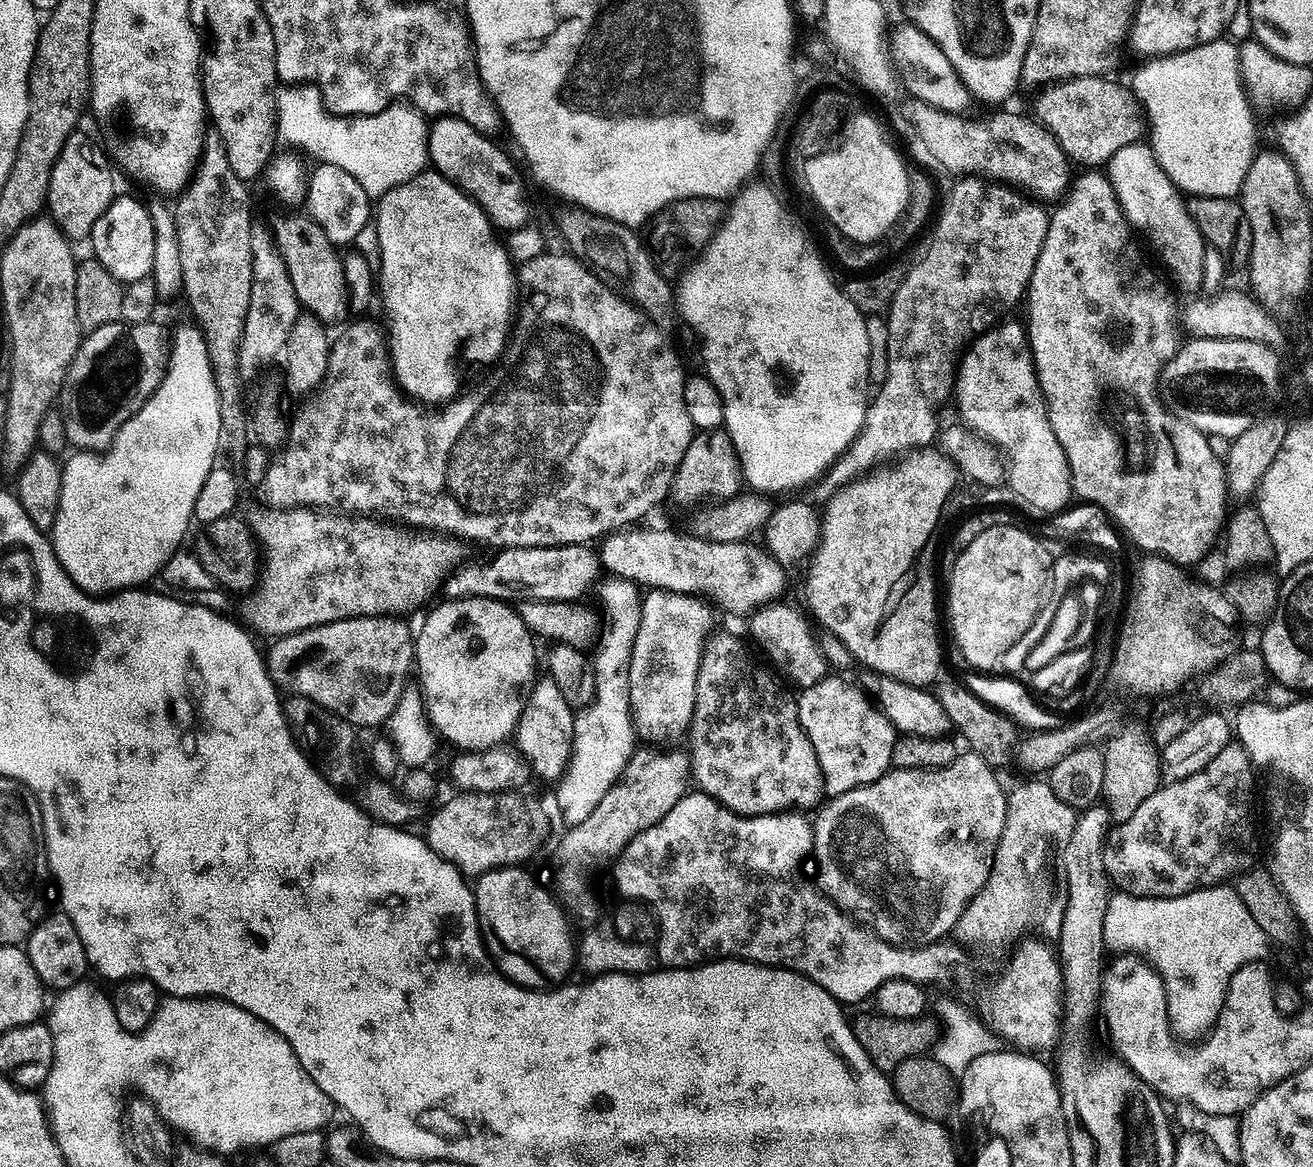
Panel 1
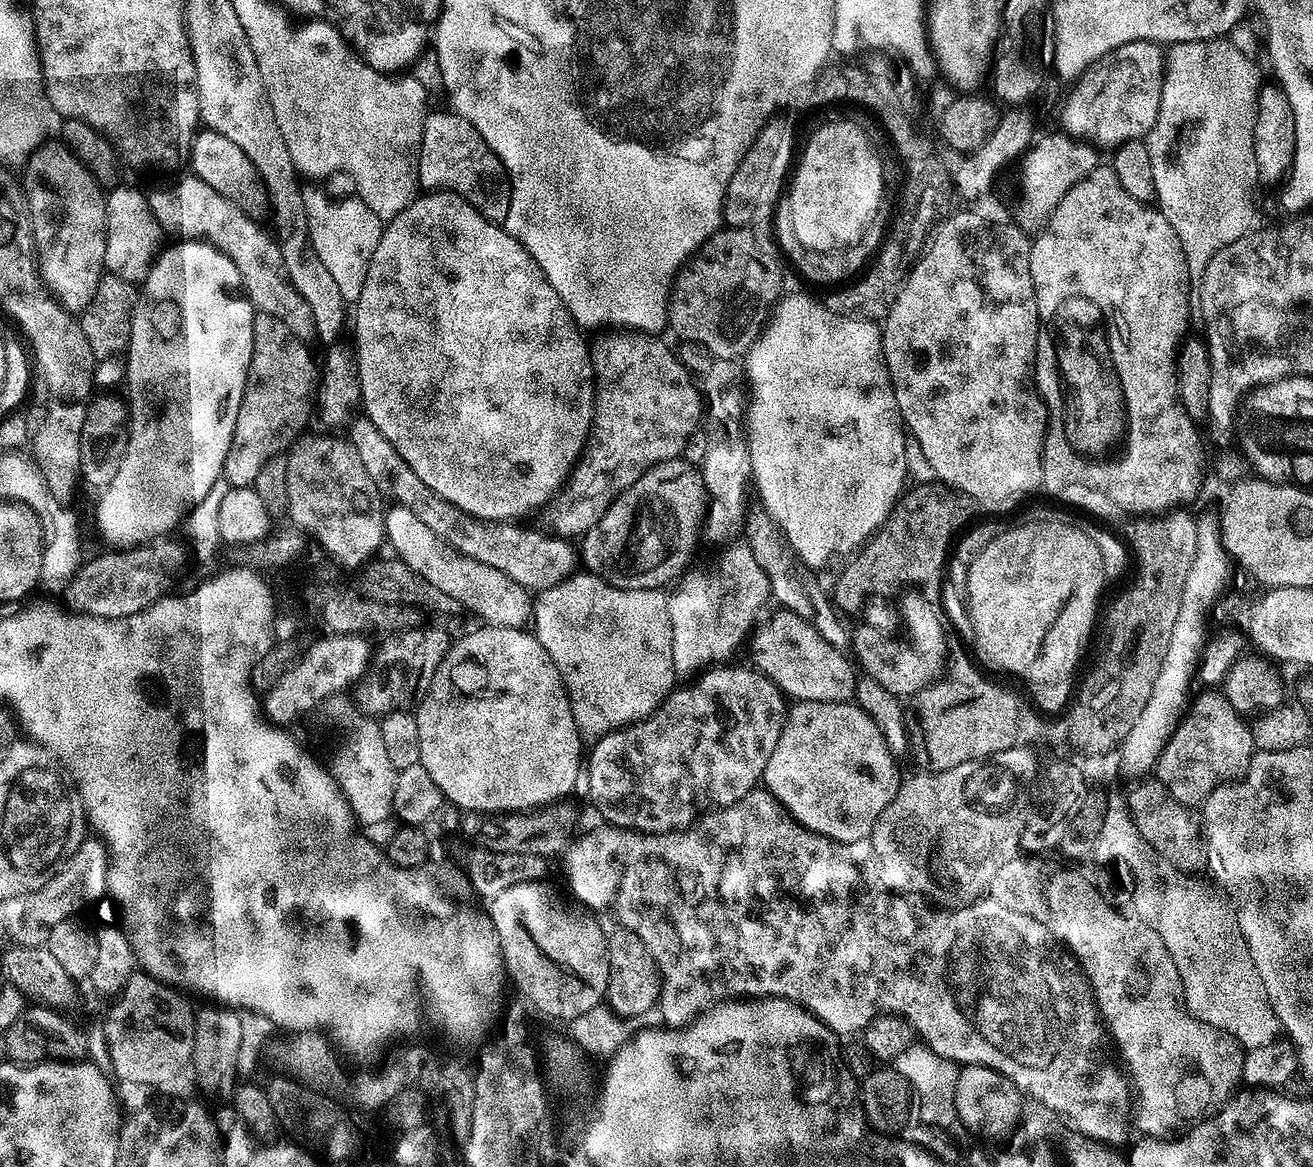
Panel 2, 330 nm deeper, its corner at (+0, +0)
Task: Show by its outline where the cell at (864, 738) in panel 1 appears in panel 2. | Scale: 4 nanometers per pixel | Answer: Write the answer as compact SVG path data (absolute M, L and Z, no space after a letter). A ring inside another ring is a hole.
M798 700L791 705L788 711L788 719L784 721L784 729L778 738L778 746L774 746L774 754L770 754L770 762L766 762L762 784L767 791L771 792L776 801L780 803L781 808L806 830L822 834L826 838L836 840L840 844L853 844L859 840L867 840L871 837L882 810L886 810L886 806L890 806L890 802L896 797L896 792L900 789L902 783L902 775L900 776L899 770L896 769L896 764L898 764L897 757L893 756L892 751L886 746L886 742L882 738L882 730L878 730L874 718L870 718L870 714L862 711L855 702L842 700L835 700L834 702Z

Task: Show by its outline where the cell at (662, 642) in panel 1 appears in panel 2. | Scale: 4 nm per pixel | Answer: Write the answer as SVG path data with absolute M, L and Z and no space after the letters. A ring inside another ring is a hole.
M736 542L724 551L714 576L696 572L676 592L669 593L667 612L671 620L677 673L696 674L715 662L731 661L736 648L755 627L758 612L771 599L769 578L748 544Z

